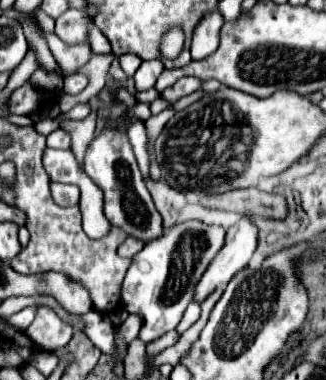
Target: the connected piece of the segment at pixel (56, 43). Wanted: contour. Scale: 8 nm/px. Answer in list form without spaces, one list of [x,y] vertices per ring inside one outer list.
[[[45,34],[47,44],[55,56],[55,60],[59,62],[59,66],[65,70],[65,74],[77,74],[79,68],[83,68],[89,58],[93,56],[93,50],[89,46],[69,46],[65,42],[61,42],[57,38],[57,34]]]

